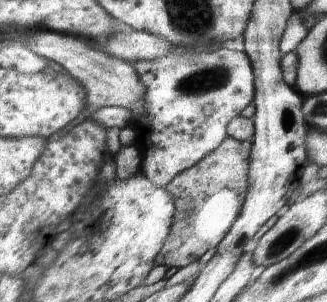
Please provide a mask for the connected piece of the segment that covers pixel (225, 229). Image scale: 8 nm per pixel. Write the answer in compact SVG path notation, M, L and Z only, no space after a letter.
M229 137L216 152L182 172L169 184L168 192L177 204L177 219L166 246L157 258L157 266L166 265L174 271L200 260L212 248L219 248L242 214L251 158L250 142Z

